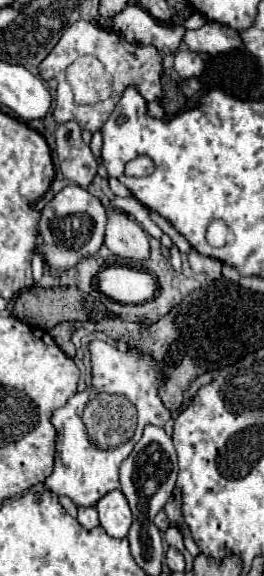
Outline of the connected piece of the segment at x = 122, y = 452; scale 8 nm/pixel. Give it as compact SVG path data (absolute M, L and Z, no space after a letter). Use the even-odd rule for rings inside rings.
M92 339L88 349L92 361L92 385L86 391L76 393L62 409L52 413L50 421L56 427L56 463L52 475L44 481L48 491L68 495L76 505L84 507L96 505L108 491L118 489L120 463L132 453L144 427L164 425L170 419L170 411L158 397L166 383L166 375L152 355L140 353L138 347L120 351L108 347L108 343L100 339Z

